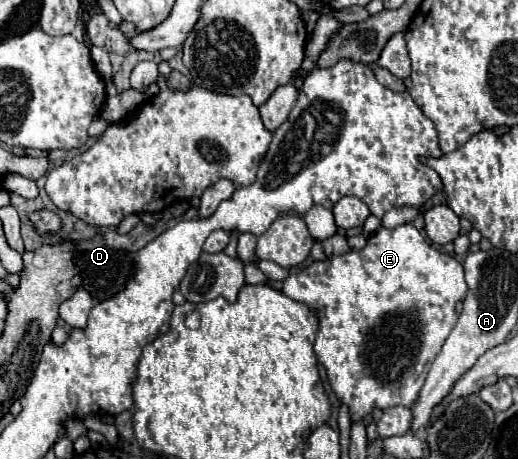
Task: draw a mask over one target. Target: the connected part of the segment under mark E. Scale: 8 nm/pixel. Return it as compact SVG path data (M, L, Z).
M401 224L393 230L387 228L379 228L373 236L367 238L365 248L361 250L351 250L347 254L339 254L333 256L329 260L323 262L313 262L307 268L303 268L297 274L291 274L285 282L283 282L283 292L297 300L297 302L305 302L311 310L317 312L319 318L319 332L317 332L317 340L315 340L315 354L317 360L325 366L327 376L329 376L329 384L335 392L335 396L349 406L349 414L351 414L351 422L361 422L367 414L373 412L373 408L391 408L391 406L411 406L417 400L417 394L427 378L427 372L435 360L435 356L439 354L445 338L449 336L449 332L453 330L453 326L457 324L457 302L461 302L465 298L467 292L467 284L465 284L465 270L463 264L457 262L453 256L449 256L447 252L441 252L437 248L433 248L431 244L427 244L427 240L421 236L421 232L413 226L413 224Z

